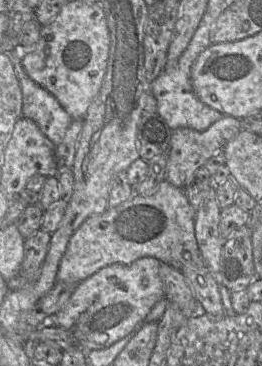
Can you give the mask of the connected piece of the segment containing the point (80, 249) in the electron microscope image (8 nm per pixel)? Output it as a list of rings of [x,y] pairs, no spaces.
[[[167,180],[151,196],[133,195],[80,225],[59,263],[57,282],[79,283],[105,266],[131,264],[145,256],[154,257],[180,271],[184,252],[201,255],[195,236],[195,215],[184,189]]]

